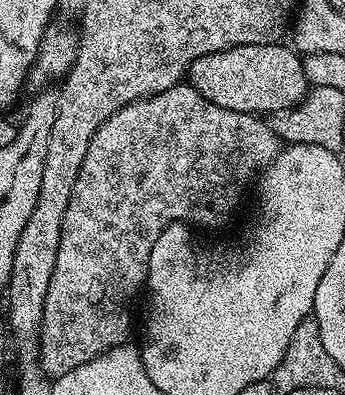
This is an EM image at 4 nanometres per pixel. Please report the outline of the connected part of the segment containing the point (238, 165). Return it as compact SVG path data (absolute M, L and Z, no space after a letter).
M186 82L174 84L156 96L149 96L146 100L138 100L113 114L113 118L105 121L93 134L89 142L89 150L85 150L85 162L81 162L81 170L77 174L77 182L73 186L73 194L65 210L61 222L60 244L57 246L56 261L53 263L52 278L49 279L48 293L45 294L44 314L40 320L38 331L39 364L51 378L58 378L69 374L77 366L89 362L94 356L100 356L110 348L118 348L128 343L127 335L131 332L131 303L138 292L142 293L147 279L147 259L151 253L151 243L159 237L159 233L168 224L184 223L188 226L200 224L203 228L219 228L226 222L227 216L235 212L243 191L277 158L281 141L275 131L264 119L250 112L234 112L225 110L221 106L213 106L196 88Z

